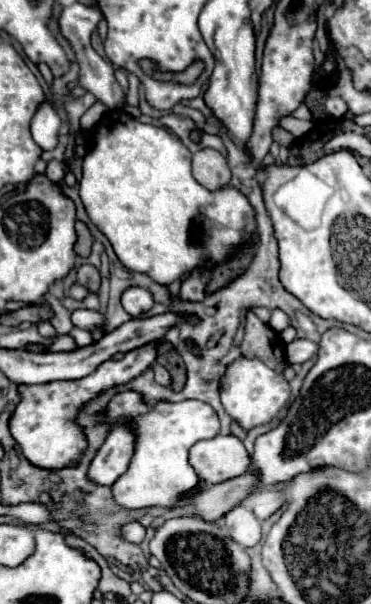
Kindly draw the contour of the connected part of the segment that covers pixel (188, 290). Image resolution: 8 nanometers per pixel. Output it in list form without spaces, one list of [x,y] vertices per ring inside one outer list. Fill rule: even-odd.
[[[194,270],[190,274],[190,278],[186,282],[182,282],[178,298],[182,302],[202,302],[202,298],[204,298],[204,286],[206,286],[206,276],[208,276],[208,272]]]

